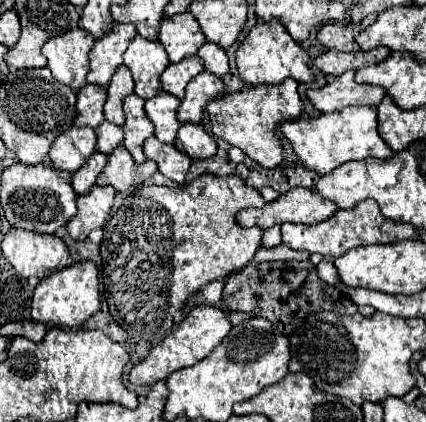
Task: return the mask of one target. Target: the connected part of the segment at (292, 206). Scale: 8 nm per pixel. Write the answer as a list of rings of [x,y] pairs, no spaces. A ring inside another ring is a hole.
[[[293,188],[281,194],[275,202],[265,204],[263,208],[247,208],[237,214],[237,224],[241,228],[259,226],[263,230],[283,224],[283,222],[299,222],[299,224],[317,224],[325,218],[333,216],[339,210],[337,204],[325,200],[317,192],[309,188]]]

